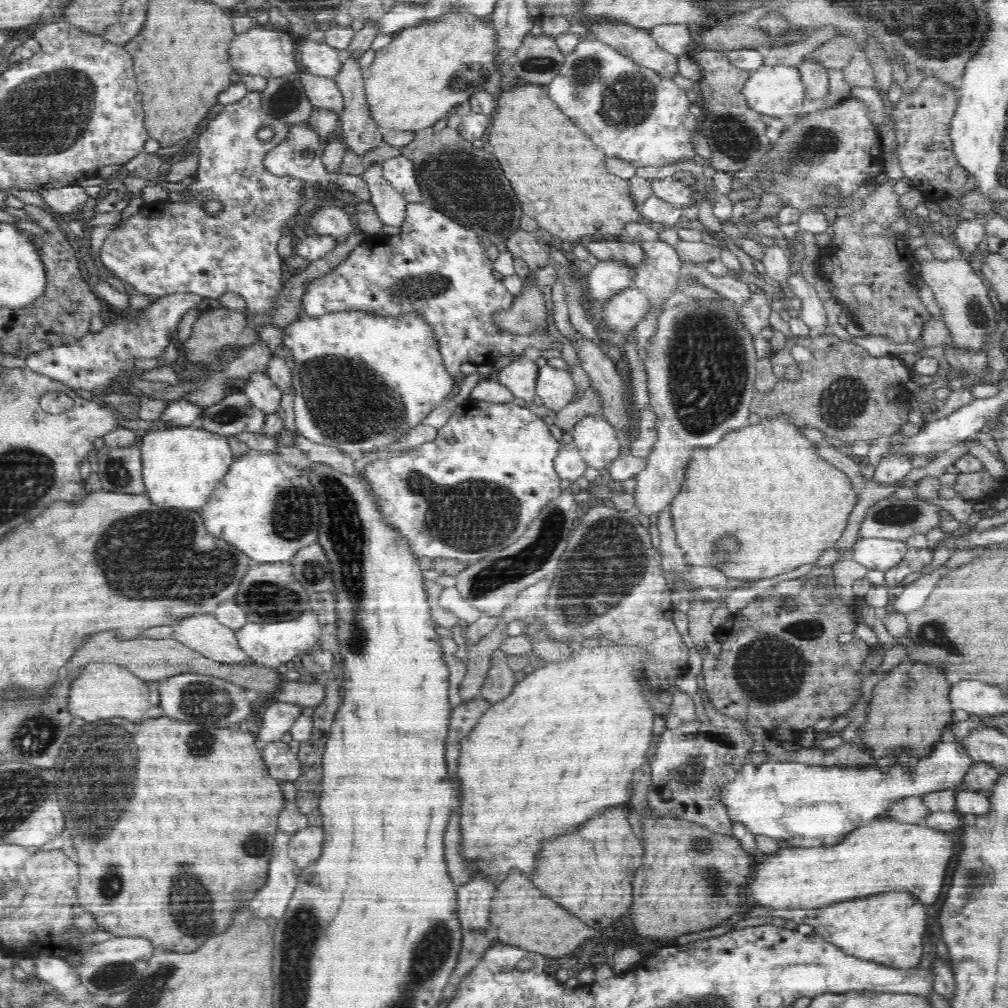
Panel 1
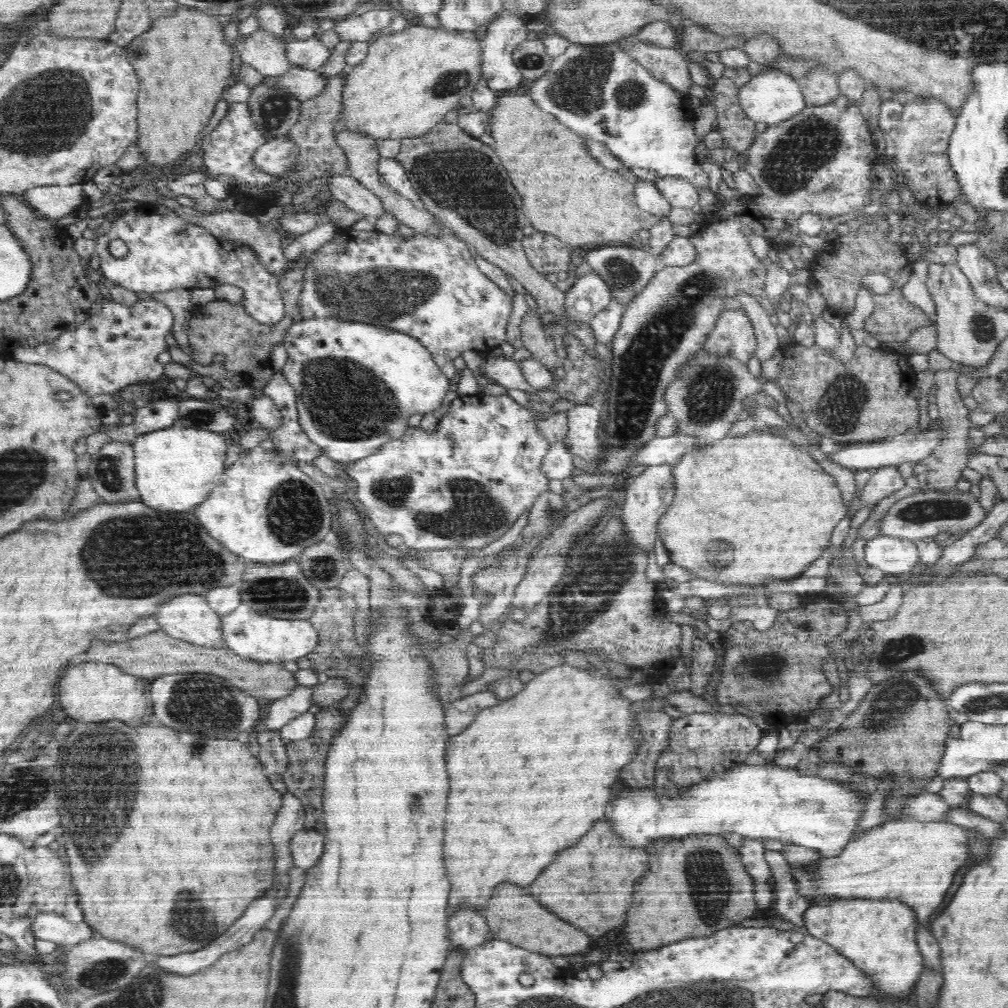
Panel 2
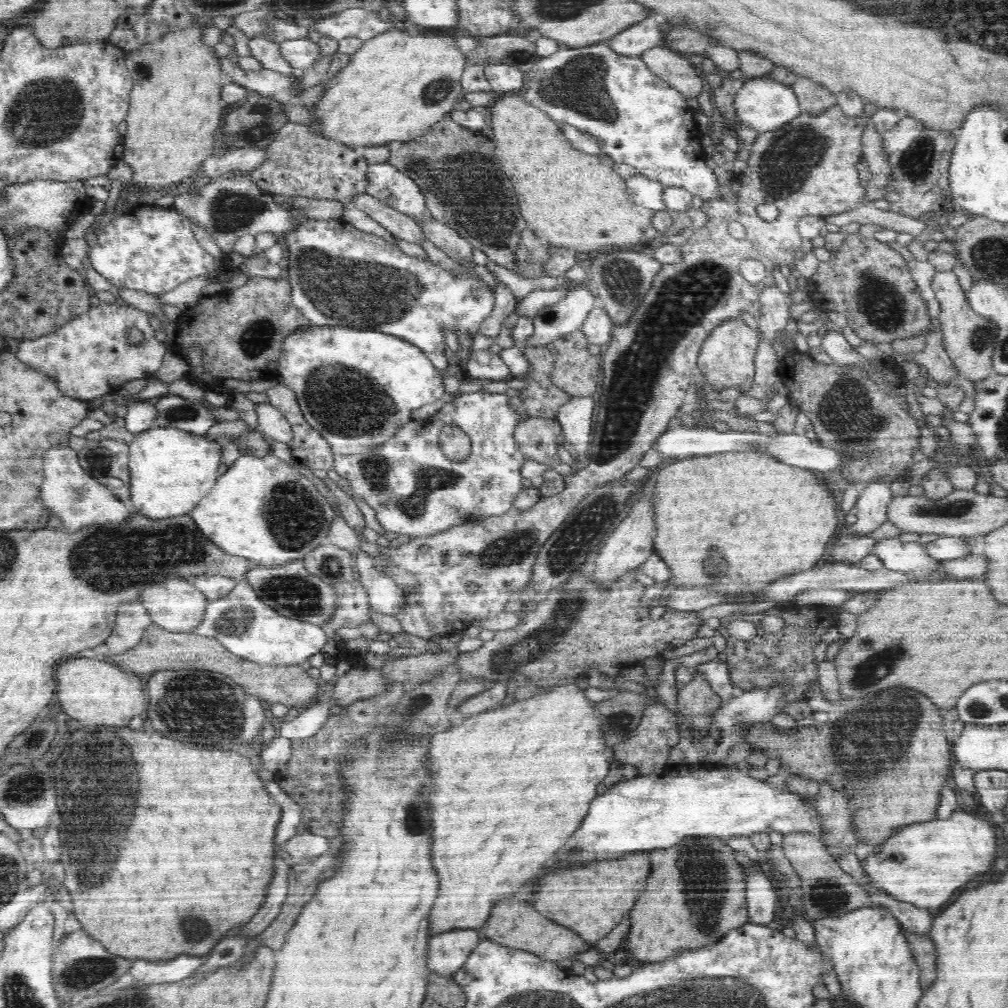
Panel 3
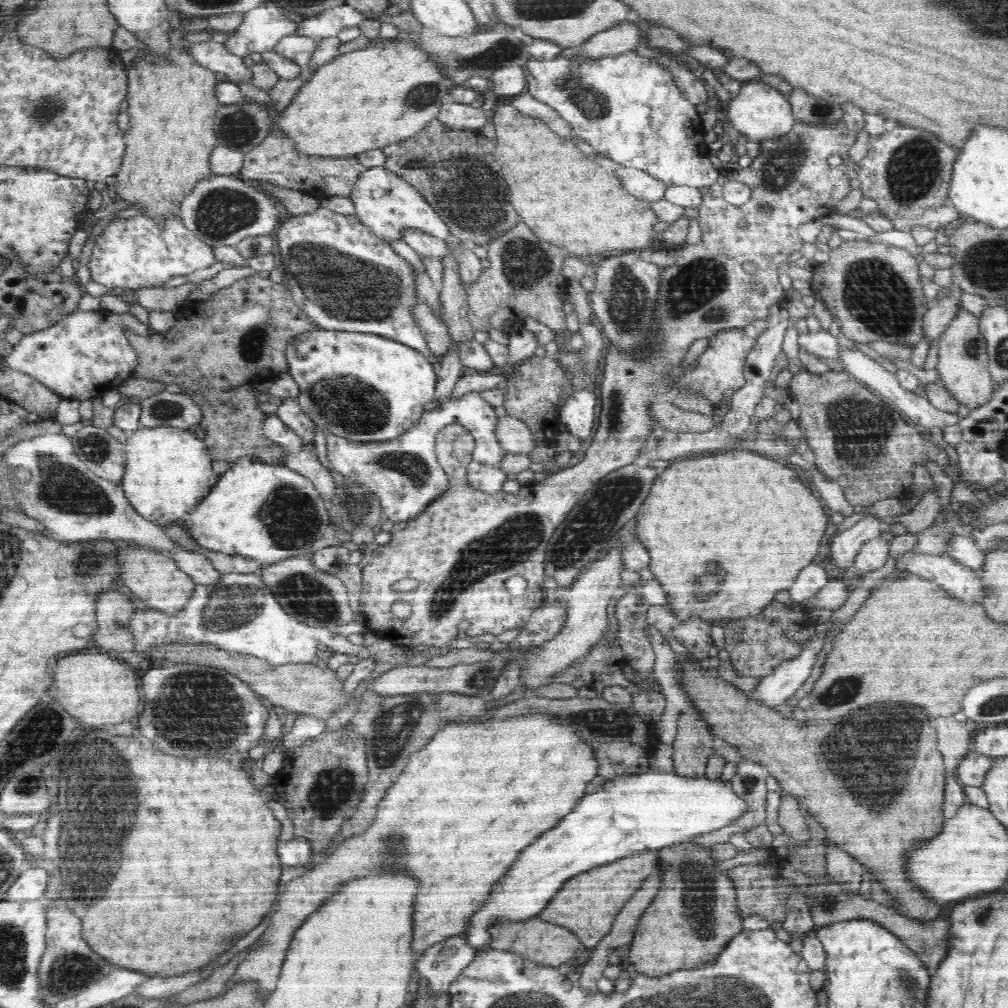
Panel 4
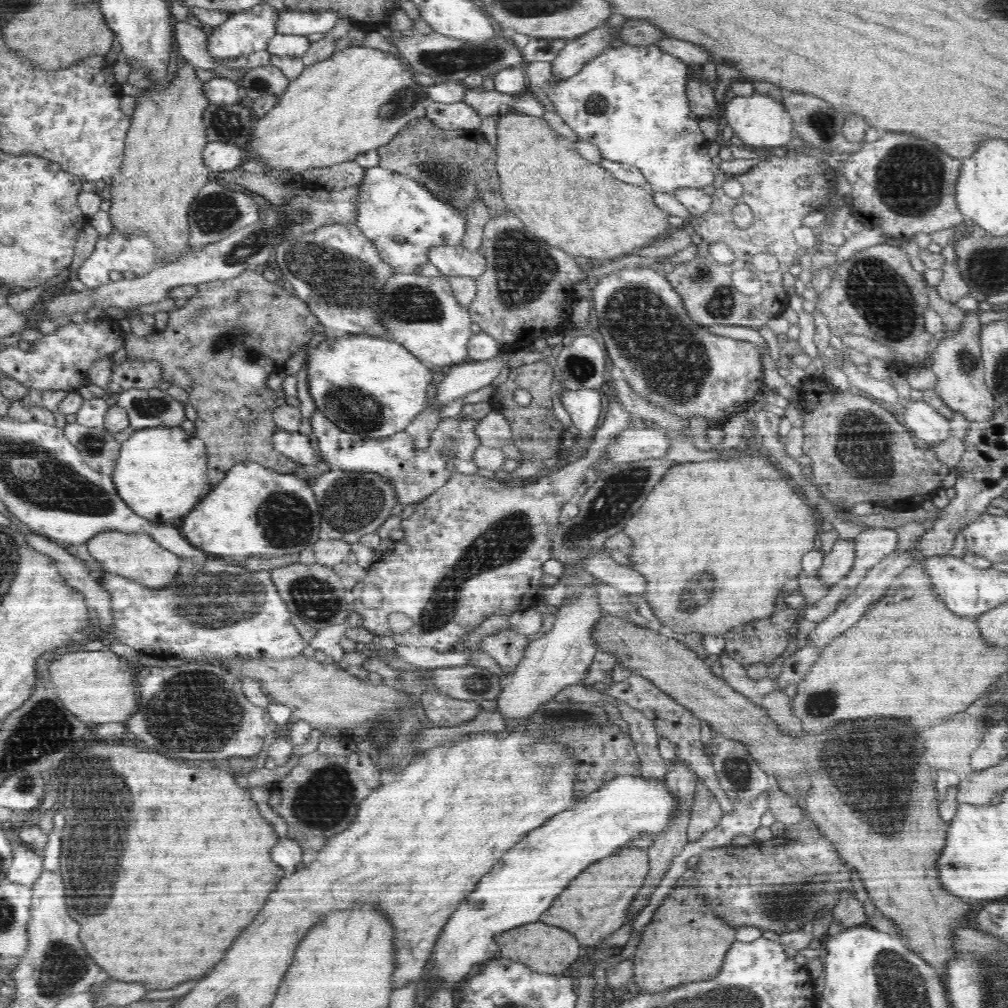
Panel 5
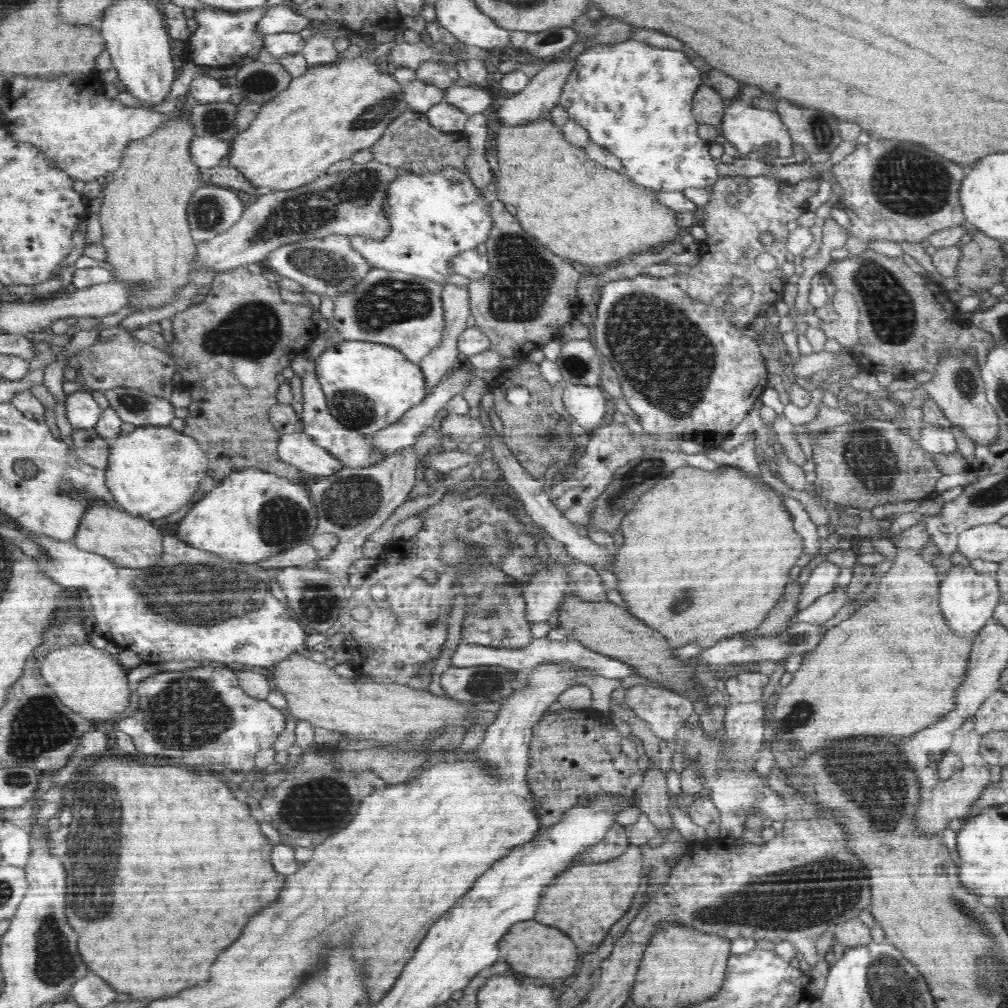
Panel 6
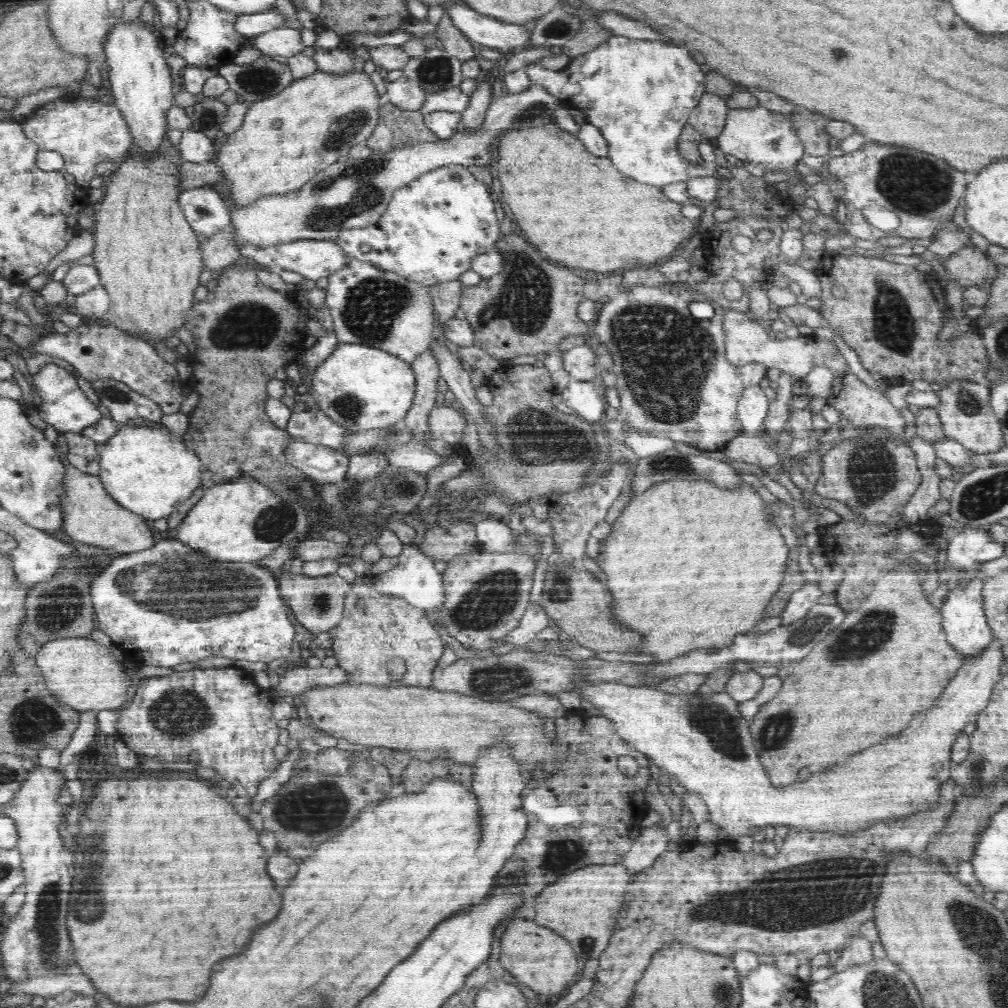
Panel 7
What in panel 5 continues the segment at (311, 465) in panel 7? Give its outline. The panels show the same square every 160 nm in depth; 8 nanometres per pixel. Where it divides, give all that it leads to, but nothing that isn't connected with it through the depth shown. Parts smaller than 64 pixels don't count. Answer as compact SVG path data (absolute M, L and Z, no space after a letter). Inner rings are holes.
M276 429L272 438L274 448L285 457L296 461L298 464L316 465L318 457L312 448L310 438L302 436L299 432L286 432Z

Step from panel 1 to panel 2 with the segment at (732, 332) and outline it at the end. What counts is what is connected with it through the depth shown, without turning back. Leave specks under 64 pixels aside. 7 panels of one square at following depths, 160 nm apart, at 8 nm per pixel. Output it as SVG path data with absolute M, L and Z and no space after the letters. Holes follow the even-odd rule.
M702 348L695 354L693 359L688 359L677 372L676 378L670 381L670 384L664 391L664 400L666 401L669 413L676 418L678 426L675 434L685 434L686 436L695 436L702 447L712 445L716 441L727 438L730 428L734 426L739 419L746 415L748 406L744 400L752 394L762 393L762 383L756 379L748 369L746 364L738 362L732 353L723 355L712 355L706 349ZM662 463L652 465L641 472L637 477L629 480L624 492L620 496L620 519L624 521L624 531L630 537L634 545L648 552L654 550L656 540L657 524L664 512L670 508L674 490L676 490L676 481L672 475L672 468L675 463Z

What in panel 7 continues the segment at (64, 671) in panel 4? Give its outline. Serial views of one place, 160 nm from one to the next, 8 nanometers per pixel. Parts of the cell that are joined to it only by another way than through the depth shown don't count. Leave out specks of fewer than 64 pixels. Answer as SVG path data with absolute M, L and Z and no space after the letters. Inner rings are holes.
M89 637L52 640L38 652L36 665L56 700L76 711L118 711L127 703L130 674L108 648Z

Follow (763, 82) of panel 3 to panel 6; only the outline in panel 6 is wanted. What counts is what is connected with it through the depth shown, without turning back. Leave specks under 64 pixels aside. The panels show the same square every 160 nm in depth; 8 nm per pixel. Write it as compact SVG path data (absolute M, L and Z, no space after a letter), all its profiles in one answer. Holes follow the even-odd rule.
M737 98L737 99L736 99L736 101L734 101L734 102L733 102L733 103L732 103L732 104L731 104L731 105L730 105L730 106L728 106L728 107L727 107L727 108L725 108L725 110L724 110L724 112L723 112L723 119L722 119L722 122L721 122L721 123L720 123L720 125L719 125L719 132L721 132L721 134L722 134L722 135L724 135L724 138L726 138L726 140L728 140L728 142L731 142L731 143L732 143L732 144L733 144L733 145L734 145L734 146L735 146L735 147L736 147L736 149L737 149L737 150L738 150L738 151L737 151L737 154L739 154L739 156L740 156L740 157L749 157L749 156L755 156L755 152L756 152L756 151L757 151L757 149L758 149L758 148L759 148L759 147L760 147L760 146L765 146L765 145L768 145L768 146L773 146L773 147L774 147L774 152L775 152L775 153L774 153L774 154L771 154L771 153L770 153L770 154L769 154L769 155L768 155L768 156L766 156L766 157L765 157L765 159L767 159L767 158L771 158L771 157L772 157L772 156L773 156L773 155L775 155L775 154L780 154L780 155L785 155L785 156L791 156L791 155L792 155L792 154L793 154L793 149L792 149L792 144L793 144L793 139L792 139L792 138L791 138L791 134L790 134L790 133L789 133L789 130L788 130L788 127L787 127L787 126L786 126L786 125L785 125L785 124L784 124L784 123L783 123L783 122L782 122L782 119L781 119L781 118L780 118L780 115L779 115L779 114L778 114L778 113L777 113L777 112L776 112L776 111L767 111L767 110L766 110L766 109L758 109L758 108L756 108L756 107L754 107L754 106L753 106L753 105L751 105L751 103L750 103L750 101L747 101L747 100L741 100L741 99L740 99L740 98Z

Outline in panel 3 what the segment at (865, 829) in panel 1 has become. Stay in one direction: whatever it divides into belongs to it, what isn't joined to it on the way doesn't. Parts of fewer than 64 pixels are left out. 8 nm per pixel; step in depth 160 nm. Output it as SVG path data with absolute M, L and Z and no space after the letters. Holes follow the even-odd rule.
M956 810L946 820L936 818L899 828L861 865L872 888L918 908L939 909L960 886L966 886L978 874L990 872L997 837L994 822L985 813Z

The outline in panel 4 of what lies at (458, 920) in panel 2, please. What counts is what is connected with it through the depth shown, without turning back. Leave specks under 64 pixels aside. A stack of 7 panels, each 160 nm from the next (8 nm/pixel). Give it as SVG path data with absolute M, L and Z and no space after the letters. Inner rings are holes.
M453 936L426 950L415 962L415 970L428 979L428 985L436 995L448 993L453 980L474 960L477 951L466 943L466 937Z

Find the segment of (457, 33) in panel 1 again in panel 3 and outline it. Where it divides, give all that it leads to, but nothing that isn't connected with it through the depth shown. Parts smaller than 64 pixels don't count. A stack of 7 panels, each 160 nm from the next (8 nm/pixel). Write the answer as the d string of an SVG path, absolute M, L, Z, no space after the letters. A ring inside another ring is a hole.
M395 26L363 42L361 49L350 57L349 63L338 70L334 78L324 82L324 94L316 108L310 110L321 125L310 128L313 128L314 134L357 150L387 145L392 141L408 142L426 133L433 124L454 110L454 104L464 95L460 80L467 67L466 55L458 47L456 38L442 32L412 36L401 26Z

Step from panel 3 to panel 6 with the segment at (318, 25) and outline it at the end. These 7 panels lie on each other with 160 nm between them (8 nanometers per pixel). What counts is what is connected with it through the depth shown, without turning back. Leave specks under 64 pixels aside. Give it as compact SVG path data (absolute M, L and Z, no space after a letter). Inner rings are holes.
M284 4L268 6L266 14L258 22L258 29L263 35L280 34L280 32L299 33L310 28L311 20L294 12Z

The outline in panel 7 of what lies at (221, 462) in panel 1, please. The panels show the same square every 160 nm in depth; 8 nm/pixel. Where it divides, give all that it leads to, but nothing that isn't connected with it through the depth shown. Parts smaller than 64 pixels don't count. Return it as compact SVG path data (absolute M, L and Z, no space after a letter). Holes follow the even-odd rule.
M137 422L126 424L106 443L98 443L97 451L99 477L105 491L121 507L144 517L149 523L170 516L176 510L176 504L180 505L194 490L201 487L203 464L200 457L186 446L181 435L174 434L166 427Z

